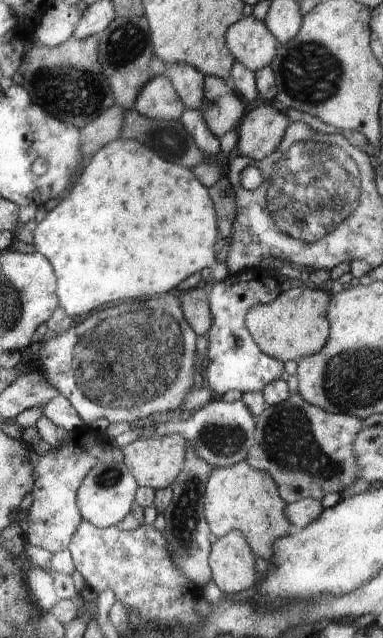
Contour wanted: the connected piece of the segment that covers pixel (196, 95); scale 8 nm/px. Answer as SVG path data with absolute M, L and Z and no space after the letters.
M173 63L165 73L172 81L186 108L200 109L204 104L204 74L189 63Z

